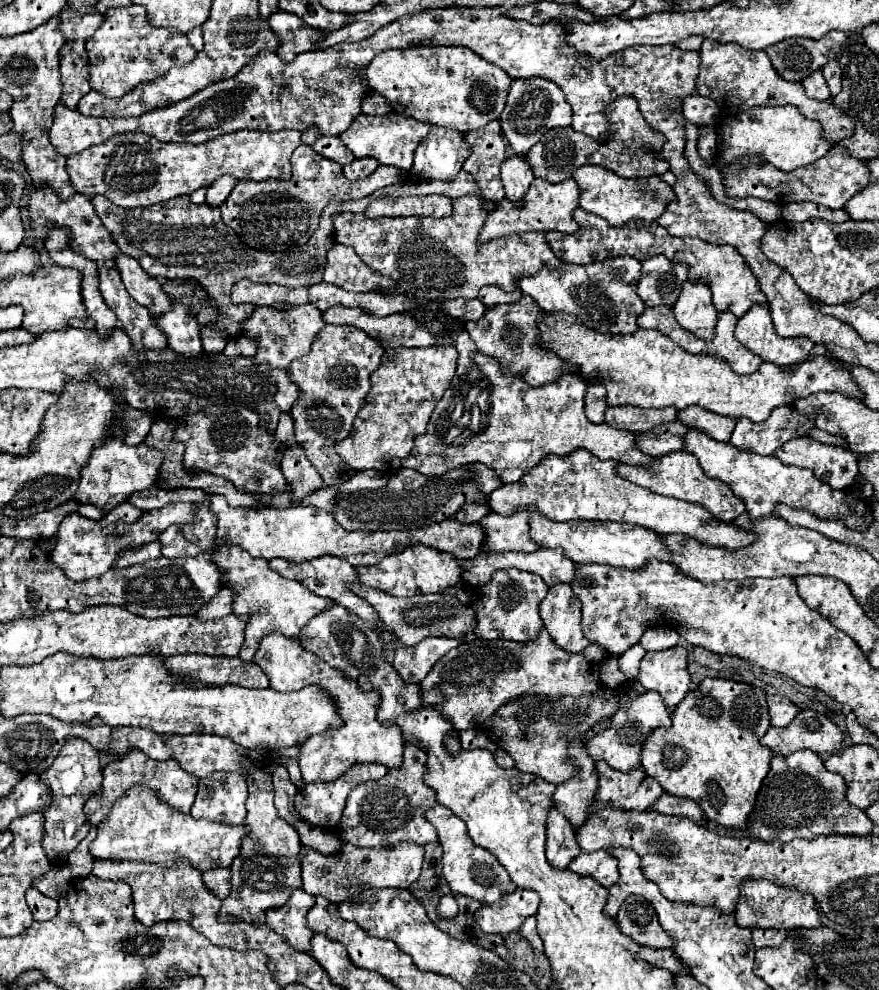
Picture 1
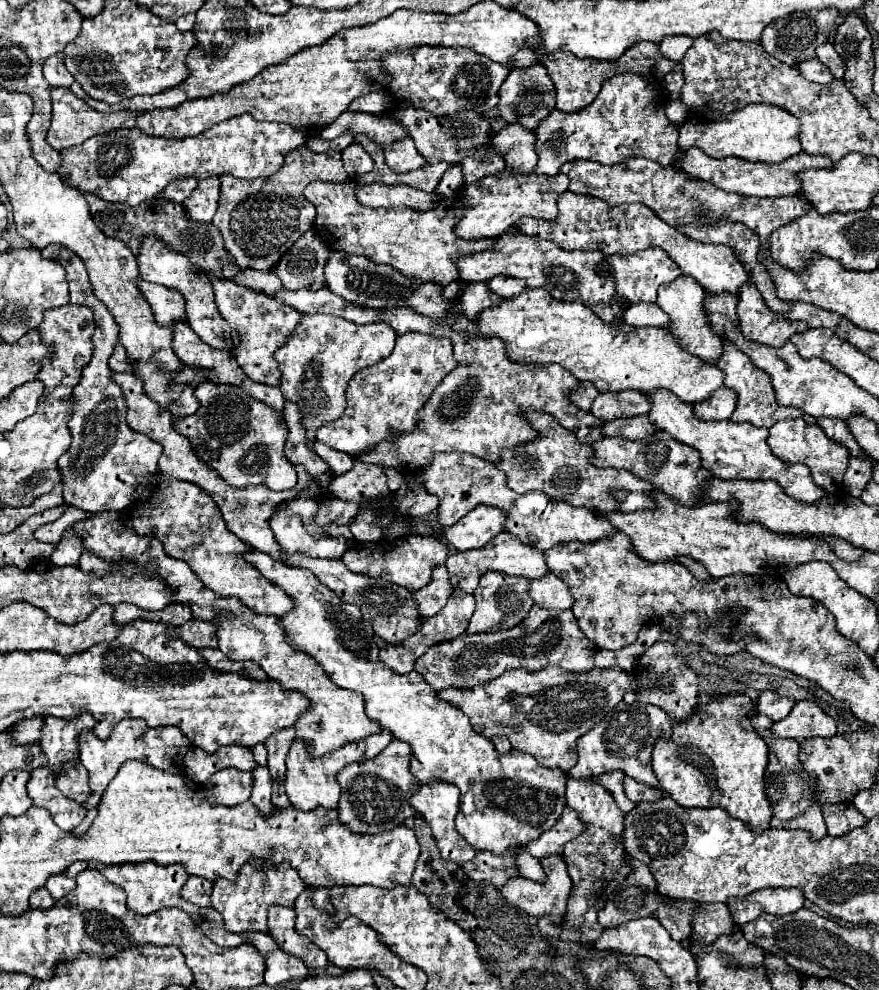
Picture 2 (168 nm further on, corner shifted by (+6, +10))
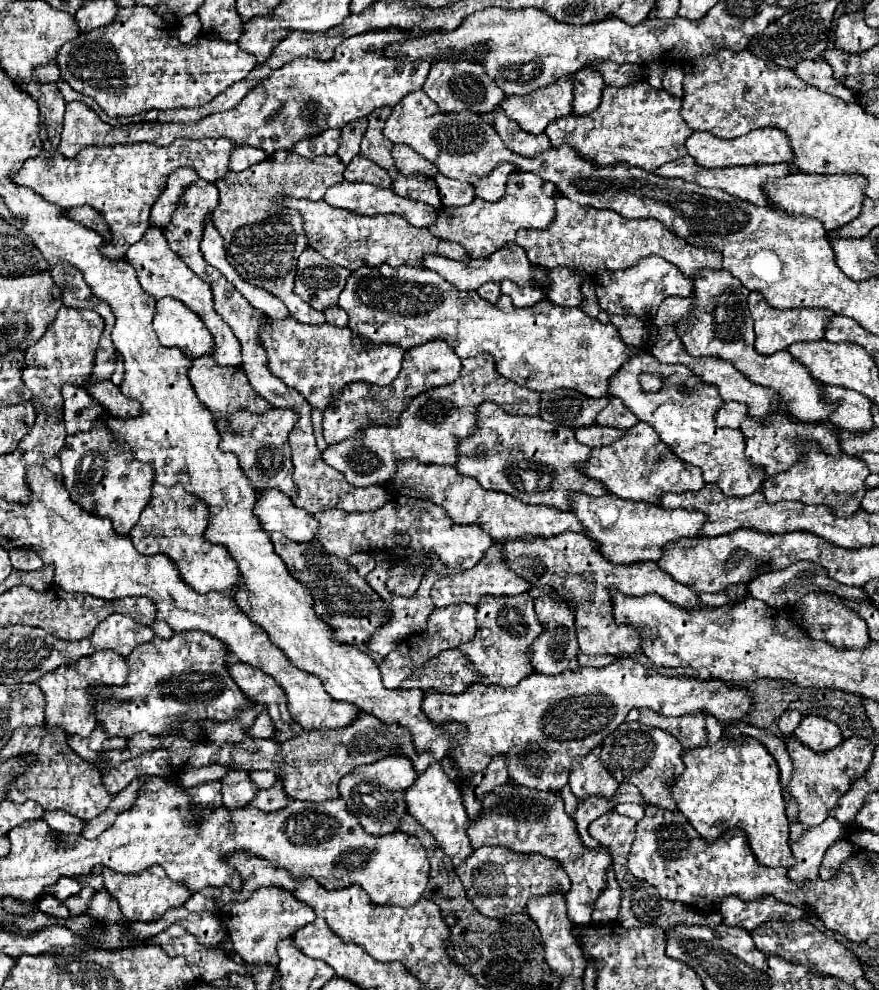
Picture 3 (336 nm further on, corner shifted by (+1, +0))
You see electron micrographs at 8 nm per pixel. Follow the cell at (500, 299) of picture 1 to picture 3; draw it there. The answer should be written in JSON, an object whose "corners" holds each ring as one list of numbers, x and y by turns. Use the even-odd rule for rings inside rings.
{"corners":[[502,280,500,288,502,288,502,294,506,294,506,296,510,296,514,300,514,306,522,306,522,308,524,306,534,306,544,298,536,284,520,286,520,284,514,284,510,280]]}

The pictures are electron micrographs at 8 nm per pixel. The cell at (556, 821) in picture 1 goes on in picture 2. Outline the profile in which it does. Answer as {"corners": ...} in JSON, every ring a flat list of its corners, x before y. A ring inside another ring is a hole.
{"corners":[[551,854,549,858,541,858,541,864,547,872,547,880,545,884,537,884,533,880,525,880,525,878,511,878,509,882,505,882,505,886,499,888,501,896,511,902,513,906,525,910,531,916,543,916,543,914,551,914,553,922,561,922,561,916,565,914,567,908,567,898,571,892,571,878,567,874,567,864,563,860,561,854]]}

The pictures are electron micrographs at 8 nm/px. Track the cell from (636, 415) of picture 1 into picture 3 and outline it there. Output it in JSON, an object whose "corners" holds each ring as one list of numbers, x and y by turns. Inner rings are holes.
{"corners":[[610,398,610,404,596,416,596,422,600,426,612,426,618,430,630,430,638,418,634,418,634,414,622,404,622,400,618,398]]}

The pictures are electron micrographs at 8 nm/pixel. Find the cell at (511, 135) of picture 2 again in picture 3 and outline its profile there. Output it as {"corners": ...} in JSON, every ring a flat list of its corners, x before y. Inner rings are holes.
{"corners":[[502,108,496,110,494,128,496,128,498,136,508,144,508,148,516,154,530,158,530,156,536,156,550,148,550,140,546,134,528,134,528,132,520,130,514,122,510,122,506,118,506,114,502,114]]}

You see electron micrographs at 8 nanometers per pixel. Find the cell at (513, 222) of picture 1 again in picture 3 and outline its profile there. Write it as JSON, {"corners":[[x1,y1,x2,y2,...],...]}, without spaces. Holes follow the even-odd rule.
{"corners":[[512,174,506,188,506,196,502,200,484,202,480,198,474,198,466,206,442,206,438,210,438,220,428,230,440,240,458,242,460,246,464,246,470,258,484,258,494,254,498,248,504,248,506,244,514,242,514,236,520,228,546,228,554,220,556,196,556,186,552,182,542,180,538,174]]}

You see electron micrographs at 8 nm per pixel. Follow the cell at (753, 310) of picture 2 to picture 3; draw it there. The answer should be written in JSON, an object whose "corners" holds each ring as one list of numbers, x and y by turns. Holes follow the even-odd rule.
{"corners":[[750,292,748,296,748,306,754,318,754,330,756,330,756,352,760,354,774,354,778,350,786,350,792,342,802,342,802,340,820,340,824,338,826,324,830,322,830,316,834,312,823,308,802,308,779,310,772,308,762,294]]}

